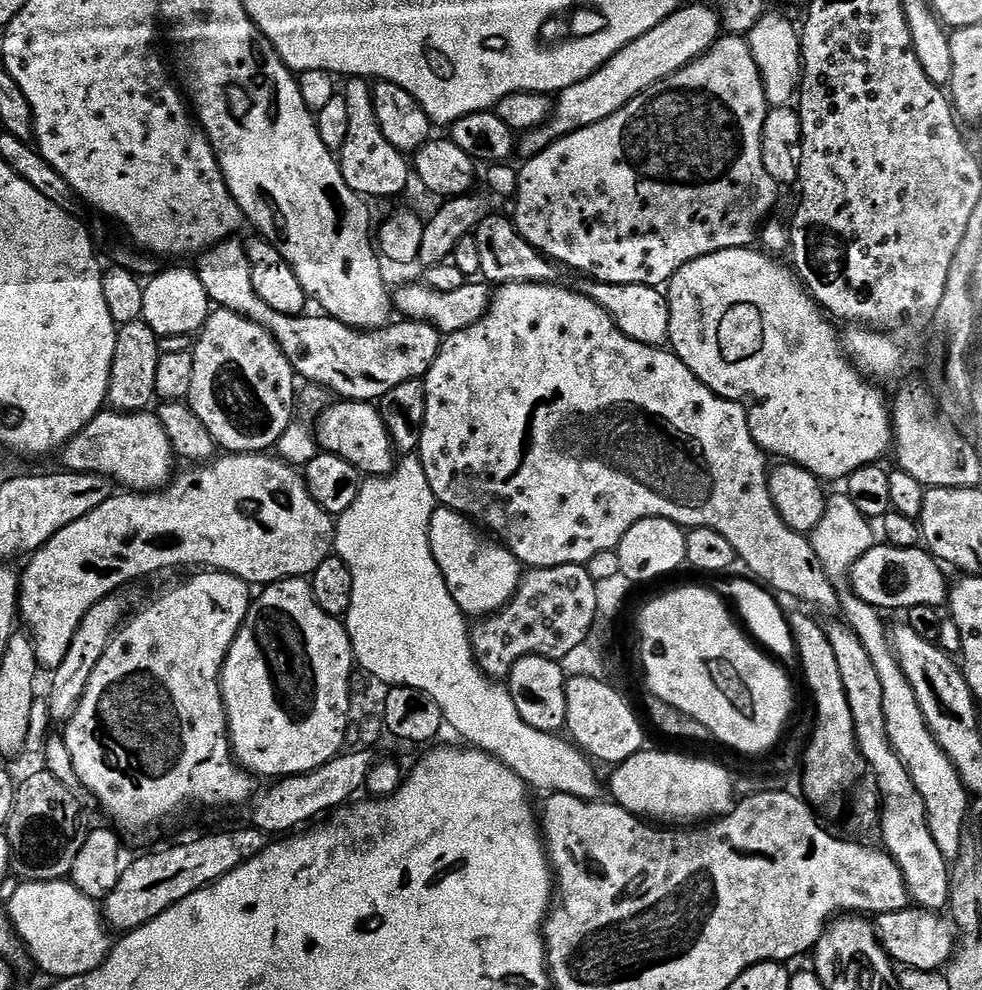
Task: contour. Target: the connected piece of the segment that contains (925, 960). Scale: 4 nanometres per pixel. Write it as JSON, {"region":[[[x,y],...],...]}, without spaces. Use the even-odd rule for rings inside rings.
{"region":[[[907,906],[897,912],[882,913],[875,917],[874,927],[884,951],[897,965],[904,964],[900,966],[905,969],[917,968],[920,972],[943,969],[951,961],[958,944],[957,925],[955,928],[944,914],[930,912],[927,908]]]}

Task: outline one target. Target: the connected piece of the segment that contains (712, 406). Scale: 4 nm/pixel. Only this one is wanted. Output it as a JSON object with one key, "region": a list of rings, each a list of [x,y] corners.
{"region":[[[551,282],[549,284],[501,284],[491,293],[488,313],[477,321],[472,326],[466,326],[466,330],[458,330],[451,333],[441,343],[440,353],[438,358],[434,358],[434,366],[430,366],[430,370],[422,377],[424,382],[424,393],[426,394],[426,414],[424,415],[424,429],[420,431],[420,447],[418,455],[422,462],[422,470],[426,470],[426,478],[430,482],[430,490],[434,490],[437,501],[443,507],[453,508],[455,512],[460,512],[468,517],[469,520],[477,525],[483,526],[499,543],[510,551],[520,561],[521,565],[528,568],[549,568],[550,566],[562,566],[563,564],[582,564],[587,565],[590,558],[594,558],[594,554],[602,554],[602,550],[617,549],[622,542],[622,538],[626,534],[626,530],[630,530],[630,526],[634,526],[639,520],[646,518],[666,518],[680,525],[685,530],[693,528],[713,528],[718,530],[718,534],[722,534],[722,538],[726,538],[726,542],[730,542],[730,546],[734,546],[739,563],[742,565],[748,564],[748,568],[753,577],[757,581],[763,582],[773,593],[781,594],[785,592],[788,596],[793,596],[796,600],[805,600],[808,604],[813,604],[816,608],[821,608],[824,612],[837,611],[840,608],[840,592],[837,585],[826,574],[826,570],[822,566],[822,562],[818,562],[818,556],[814,554],[812,549],[811,539],[803,532],[795,532],[790,530],[790,526],[786,526],[786,522],[778,514],[778,510],[774,506],[774,500],[770,498],[768,490],[768,474],[770,471],[769,465],[764,465],[766,461],[765,453],[760,451],[759,446],[754,442],[752,431],[750,430],[750,422],[748,421],[748,408],[738,400],[724,400],[711,392],[709,388],[693,374],[692,371],[679,358],[675,352],[665,350],[663,347],[651,348],[642,342],[634,342],[626,334],[622,334],[622,330],[610,318],[610,314],[606,314],[606,310],[602,310],[602,306],[598,306],[590,297],[583,296],[575,287],[563,288],[563,283]]]}

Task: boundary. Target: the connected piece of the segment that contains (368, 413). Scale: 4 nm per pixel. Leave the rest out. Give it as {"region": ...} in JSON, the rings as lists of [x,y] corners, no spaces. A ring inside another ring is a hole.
{"region":[[[344,400],[329,403],[324,411],[319,413],[317,424],[314,424],[314,435],[319,447],[325,452],[346,458],[350,466],[354,466],[365,477],[387,476],[394,467],[392,452],[394,445],[380,409],[375,403],[363,400]]]}

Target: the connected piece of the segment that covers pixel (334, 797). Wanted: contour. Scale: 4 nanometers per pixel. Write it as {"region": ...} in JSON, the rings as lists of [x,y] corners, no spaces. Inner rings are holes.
{"region":[[[345,751],[312,772],[297,776],[285,776],[277,779],[273,783],[276,784],[273,788],[268,788],[265,792],[257,791],[250,804],[250,809],[252,808],[251,823],[265,834],[273,834],[272,832],[288,834],[312,822],[307,822],[307,820],[312,820],[315,816],[323,817],[325,814],[335,812],[337,808],[345,807],[353,799],[351,796],[365,787],[367,772],[370,771],[374,763],[371,751],[357,751]],[[299,824],[304,825],[299,826]],[[291,828],[296,829],[291,830]]]}

